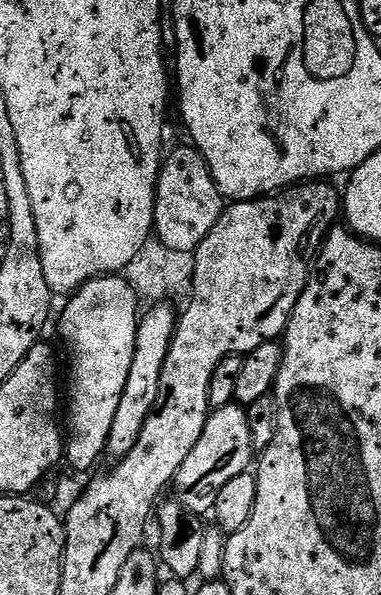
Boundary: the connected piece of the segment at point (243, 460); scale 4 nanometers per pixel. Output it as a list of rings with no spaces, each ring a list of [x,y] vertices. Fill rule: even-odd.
[[[231,401],[224,407],[211,410],[206,418],[204,433],[200,433],[200,441],[192,445],[192,453],[184,460],[184,465],[174,475],[172,491],[175,491],[177,502],[184,504],[196,515],[205,516],[213,512],[216,497],[232,477],[247,474],[246,467],[255,458],[256,452],[252,445],[252,433],[248,429],[246,408]]]

